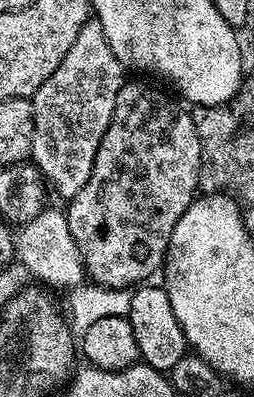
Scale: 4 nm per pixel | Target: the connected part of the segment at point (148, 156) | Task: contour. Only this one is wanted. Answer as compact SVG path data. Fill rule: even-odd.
M124 83L122 90L118 90L118 102L114 106L110 126L106 126L106 134L102 134L102 142L98 142L94 170L90 170L86 186L78 190L75 198L67 201L70 234L78 246L78 254L82 254L87 279L93 285L132 290L151 281L152 275L163 269L170 234L174 234L178 218L182 218L192 201L197 199L200 139L191 111L179 99L176 100L171 100L166 93L148 84Z

